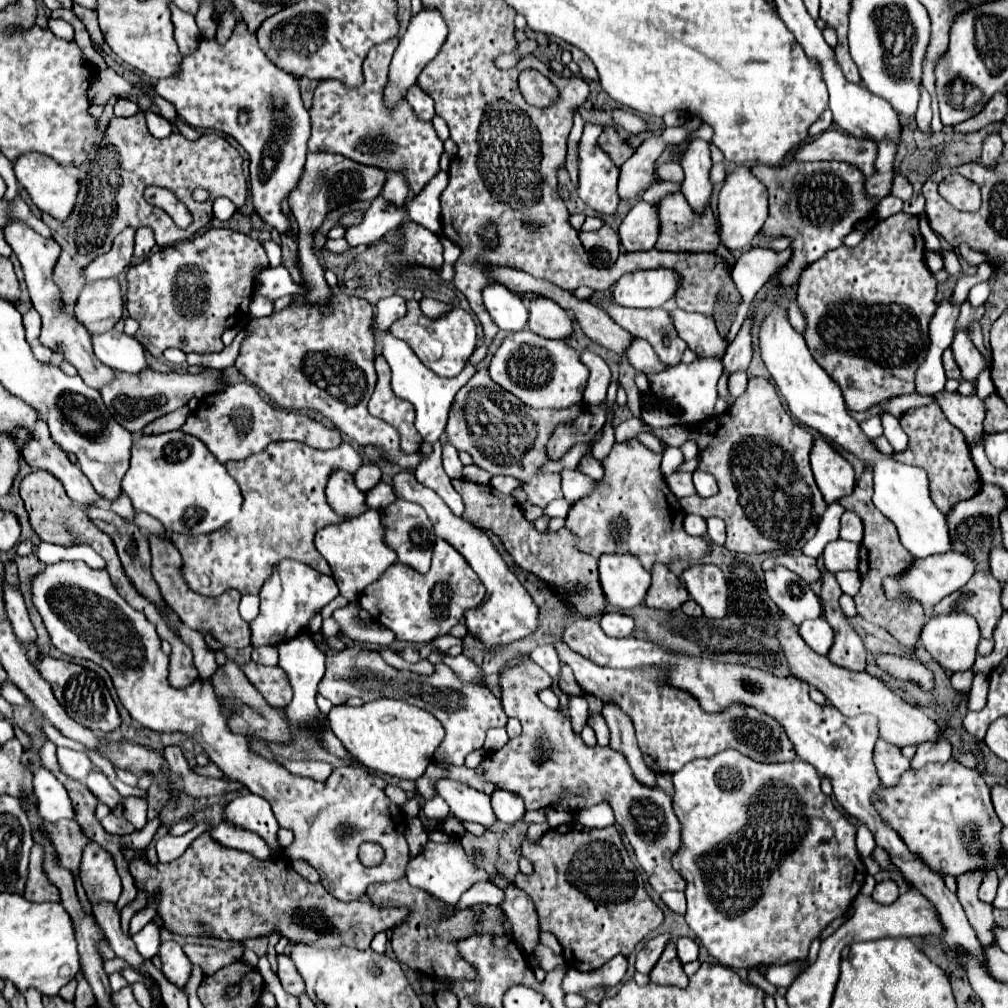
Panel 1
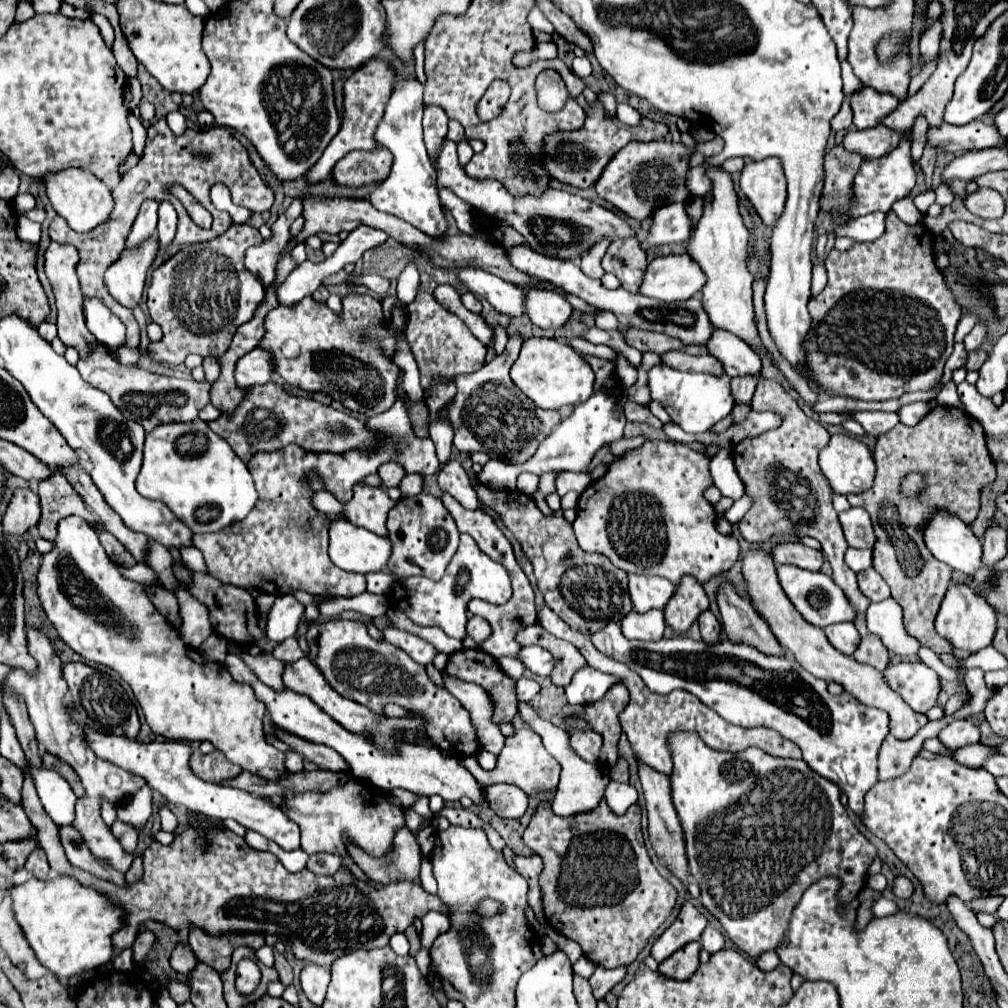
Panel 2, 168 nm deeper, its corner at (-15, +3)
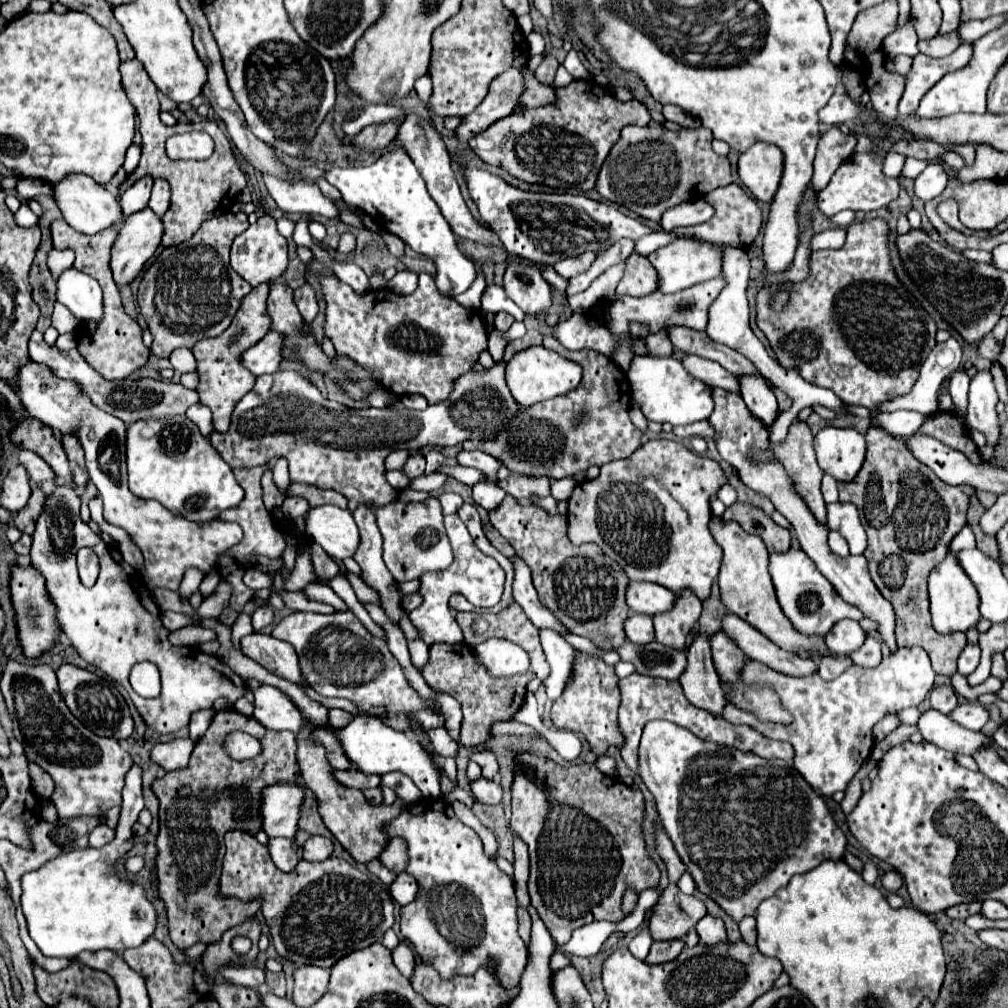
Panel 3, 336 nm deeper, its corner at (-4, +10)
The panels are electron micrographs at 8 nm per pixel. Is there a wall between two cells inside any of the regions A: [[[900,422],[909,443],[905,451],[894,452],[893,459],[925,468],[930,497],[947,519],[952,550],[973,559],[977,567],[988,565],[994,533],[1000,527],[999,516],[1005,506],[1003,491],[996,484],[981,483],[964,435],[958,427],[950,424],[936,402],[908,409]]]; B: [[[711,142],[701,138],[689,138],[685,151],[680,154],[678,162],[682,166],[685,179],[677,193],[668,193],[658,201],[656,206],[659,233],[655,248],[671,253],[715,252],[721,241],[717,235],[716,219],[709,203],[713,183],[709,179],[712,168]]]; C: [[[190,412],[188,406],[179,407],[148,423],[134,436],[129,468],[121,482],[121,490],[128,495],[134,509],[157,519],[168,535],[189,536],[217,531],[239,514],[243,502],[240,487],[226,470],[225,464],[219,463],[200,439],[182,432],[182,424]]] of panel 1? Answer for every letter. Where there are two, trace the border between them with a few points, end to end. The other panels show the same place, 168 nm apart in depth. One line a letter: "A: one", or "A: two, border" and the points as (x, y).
A: two, border (983, 484), (977, 493), (969, 498), (959, 500), (946, 515)
B: two, border (679, 192), (683, 194), (690, 206), (698, 213), (709, 203)
C: two, border (180, 430), (171, 429), (159, 433), (138, 435)

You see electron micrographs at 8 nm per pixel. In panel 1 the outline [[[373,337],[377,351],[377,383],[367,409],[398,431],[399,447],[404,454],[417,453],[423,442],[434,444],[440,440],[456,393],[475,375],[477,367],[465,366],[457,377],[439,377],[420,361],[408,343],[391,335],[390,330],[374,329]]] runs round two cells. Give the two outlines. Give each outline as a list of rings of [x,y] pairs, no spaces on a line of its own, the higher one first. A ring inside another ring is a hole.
[[[374,329],[373,337],[376,351],[379,351],[386,358],[390,367],[390,383],[394,396],[412,403],[416,409],[415,427],[423,442],[437,443],[443,434],[442,432],[445,431],[449,409],[452,402],[455,401],[456,393],[475,375],[477,367],[465,366],[457,377],[439,377],[420,361],[418,355],[412,351],[408,343],[391,335],[390,330],[379,331],[379,329]]]
[[[379,351],[375,357],[375,370],[377,383],[368,402],[368,411],[398,431],[399,447],[404,454],[417,453],[423,440],[415,427],[416,409],[412,403],[394,396],[391,370]]]

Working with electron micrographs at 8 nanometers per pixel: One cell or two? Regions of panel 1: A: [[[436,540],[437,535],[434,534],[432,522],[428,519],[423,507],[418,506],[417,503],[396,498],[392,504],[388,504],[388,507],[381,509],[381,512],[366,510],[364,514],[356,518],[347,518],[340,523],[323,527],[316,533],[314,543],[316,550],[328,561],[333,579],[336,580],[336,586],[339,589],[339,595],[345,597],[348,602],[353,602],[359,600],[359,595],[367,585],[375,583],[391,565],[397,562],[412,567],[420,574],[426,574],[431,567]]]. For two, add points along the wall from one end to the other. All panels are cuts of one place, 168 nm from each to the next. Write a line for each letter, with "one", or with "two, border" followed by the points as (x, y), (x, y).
A: two, border (379, 512), (380, 522), (384, 530), (384, 541), (395, 552), (397, 561)

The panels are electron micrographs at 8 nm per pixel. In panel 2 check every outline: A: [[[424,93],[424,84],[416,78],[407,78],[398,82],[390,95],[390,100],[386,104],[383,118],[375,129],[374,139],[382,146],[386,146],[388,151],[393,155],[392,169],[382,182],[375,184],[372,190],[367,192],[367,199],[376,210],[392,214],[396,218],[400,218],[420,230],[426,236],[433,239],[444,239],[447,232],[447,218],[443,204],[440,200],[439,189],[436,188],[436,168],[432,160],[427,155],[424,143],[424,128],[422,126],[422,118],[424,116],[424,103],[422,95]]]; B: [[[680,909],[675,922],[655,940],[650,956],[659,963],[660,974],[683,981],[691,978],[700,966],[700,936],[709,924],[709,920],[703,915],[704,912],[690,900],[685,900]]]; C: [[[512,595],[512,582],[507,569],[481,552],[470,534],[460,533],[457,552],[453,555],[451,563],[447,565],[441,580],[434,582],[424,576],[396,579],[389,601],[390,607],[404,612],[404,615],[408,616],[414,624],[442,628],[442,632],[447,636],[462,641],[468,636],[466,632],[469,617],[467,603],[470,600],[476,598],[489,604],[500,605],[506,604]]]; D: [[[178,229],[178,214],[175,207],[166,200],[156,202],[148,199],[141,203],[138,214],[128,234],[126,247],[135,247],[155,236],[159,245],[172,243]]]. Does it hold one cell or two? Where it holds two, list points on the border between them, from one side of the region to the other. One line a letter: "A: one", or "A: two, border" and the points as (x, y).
A: one
B: two, border (699, 941), (691, 941), (679, 947), (659, 963)
C: one
D: two, border (158, 203), (157, 219), (155, 235)

